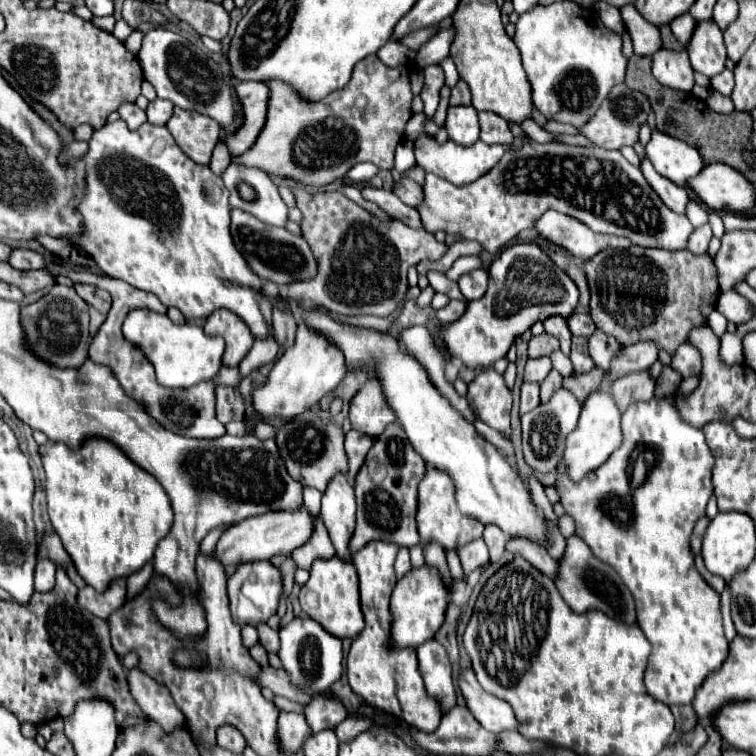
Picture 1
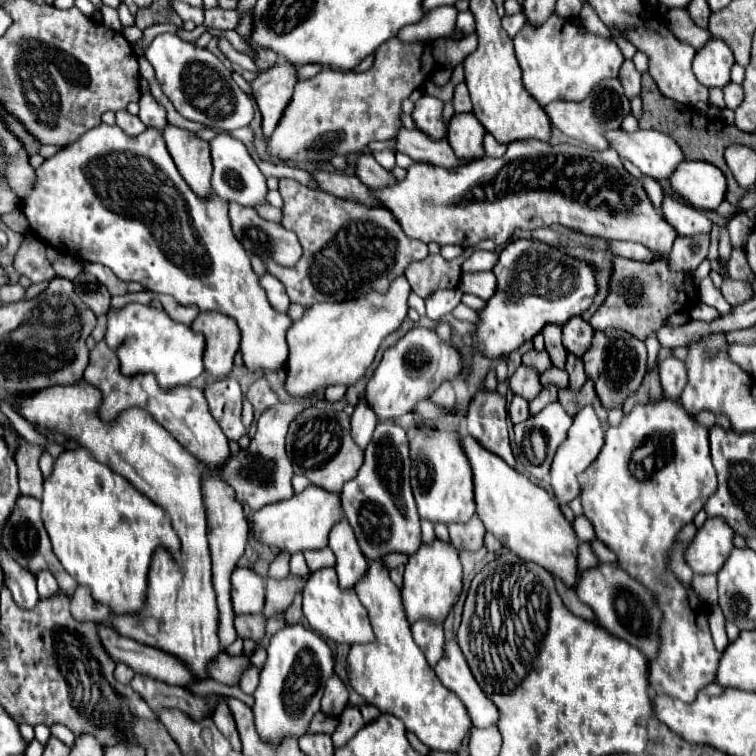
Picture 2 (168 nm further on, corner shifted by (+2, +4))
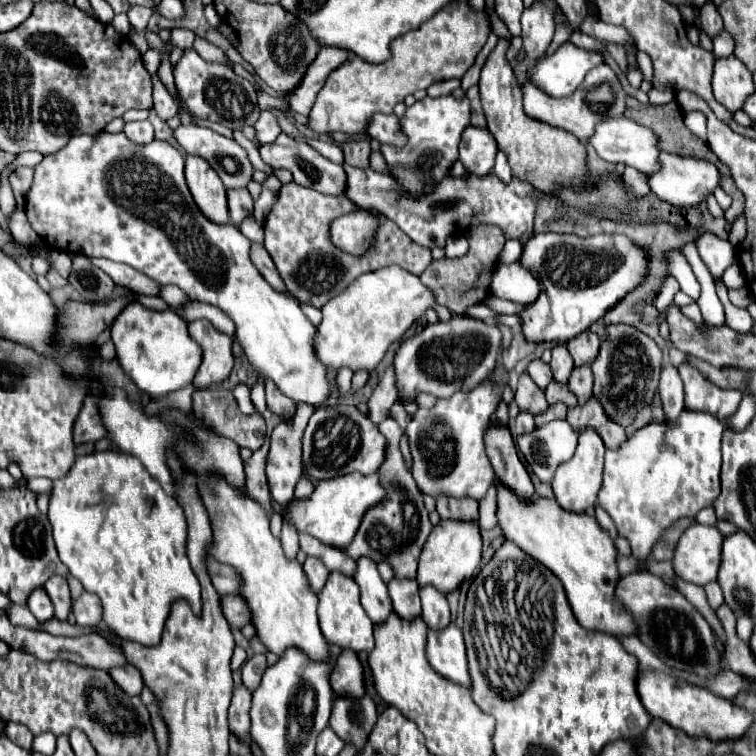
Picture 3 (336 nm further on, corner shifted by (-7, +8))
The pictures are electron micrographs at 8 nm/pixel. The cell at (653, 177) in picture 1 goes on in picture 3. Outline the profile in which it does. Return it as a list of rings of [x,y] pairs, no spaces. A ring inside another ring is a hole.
[[[702,233],[698,237],[698,253],[708,267],[714,281],[722,279],[726,267],[736,263],[736,249],[730,241],[722,241],[712,233]]]

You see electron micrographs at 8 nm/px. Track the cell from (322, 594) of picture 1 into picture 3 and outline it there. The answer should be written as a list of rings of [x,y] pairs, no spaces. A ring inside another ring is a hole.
[[[332,571],[324,589],[318,593],[318,619],[320,619],[320,629],[322,635],[326,637],[328,643],[338,645],[342,649],[352,649],[352,651],[366,651],[370,653],[374,649],[374,625],[370,619],[366,619],[366,613],[362,611],[360,605],[360,589],[354,583],[354,579]]]

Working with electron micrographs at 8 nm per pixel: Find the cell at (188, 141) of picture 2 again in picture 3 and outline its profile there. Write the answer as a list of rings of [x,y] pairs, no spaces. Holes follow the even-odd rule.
[[[186,157],[186,185],[206,219],[218,225],[230,221],[226,207],[226,187],[220,183],[218,175],[208,163]]]

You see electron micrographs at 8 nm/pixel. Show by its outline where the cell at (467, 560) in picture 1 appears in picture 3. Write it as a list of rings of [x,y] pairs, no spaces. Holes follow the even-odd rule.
[[[438,495],[436,499],[436,511],[442,519],[464,519],[464,521],[476,521],[478,519],[478,501],[470,497],[450,497],[450,495]]]

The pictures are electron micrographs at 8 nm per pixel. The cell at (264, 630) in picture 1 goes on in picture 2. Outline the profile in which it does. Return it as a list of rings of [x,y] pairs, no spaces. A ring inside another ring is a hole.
[[[237,615],[235,629],[239,637],[261,643],[261,639],[265,637],[265,617],[263,615]]]

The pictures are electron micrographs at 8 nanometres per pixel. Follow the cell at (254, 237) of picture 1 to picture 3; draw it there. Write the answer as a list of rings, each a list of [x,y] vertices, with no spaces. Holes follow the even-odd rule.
[[[226,189],[228,195],[228,213],[230,213],[230,221],[234,225],[242,223],[242,219],[246,219],[252,211],[254,211],[254,201],[248,193],[248,189]]]

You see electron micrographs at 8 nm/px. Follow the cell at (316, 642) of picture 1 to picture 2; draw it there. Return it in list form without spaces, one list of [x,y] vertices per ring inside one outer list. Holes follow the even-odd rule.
[[[285,625],[271,637],[267,647],[267,663],[261,669],[261,683],[253,693],[255,727],[267,741],[279,741],[285,735],[301,737],[319,711],[319,701],[327,679],[333,675],[333,651],[327,641],[309,627]]]

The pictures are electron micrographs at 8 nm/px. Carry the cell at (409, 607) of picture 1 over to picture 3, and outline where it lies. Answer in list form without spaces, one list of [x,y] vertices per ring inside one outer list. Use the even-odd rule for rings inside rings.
[[[442,519],[430,533],[422,555],[418,563],[418,585],[432,585],[442,593],[450,593],[456,589],[466,575],[472,575],[474,569],[480,563],[482,553],[482,537],[480,537],[480,525],[478,523],[466,523],[466,521],[454,521],[454,519]]]

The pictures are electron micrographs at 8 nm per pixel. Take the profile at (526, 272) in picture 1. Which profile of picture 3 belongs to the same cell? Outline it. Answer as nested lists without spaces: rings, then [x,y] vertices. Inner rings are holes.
[[[540,233],[524,243],[524,253],[520,263],[530,267],[542,283],[540,297],[534,305],[520,313],[524,325],[522,333],[528,341],[560,341],[568,343],[574,335],[586,331],[594,321],[598,321],[608,309],[612,309],[620,299],[632,293],[648,275],[648,251],[628,239],[626,235],[594,235],[578,237],[568,233]]]

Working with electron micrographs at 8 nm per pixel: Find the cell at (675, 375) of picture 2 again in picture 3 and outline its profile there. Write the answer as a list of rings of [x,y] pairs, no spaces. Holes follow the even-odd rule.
[[[668,365],[662,369],[658,395],[662,399],[666,421],[676,421],[678,415],[684,411],[684,391],[682,391],[682,381],[676,367]]]

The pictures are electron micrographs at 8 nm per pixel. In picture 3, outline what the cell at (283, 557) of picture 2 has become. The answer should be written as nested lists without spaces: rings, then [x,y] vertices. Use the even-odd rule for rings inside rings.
[[[282,519],[282,533],[280,533],[280,541],[284,547],[284,553],[288,559],[296,559],[298,553],[298,531],[288,523],[288,519]]]

